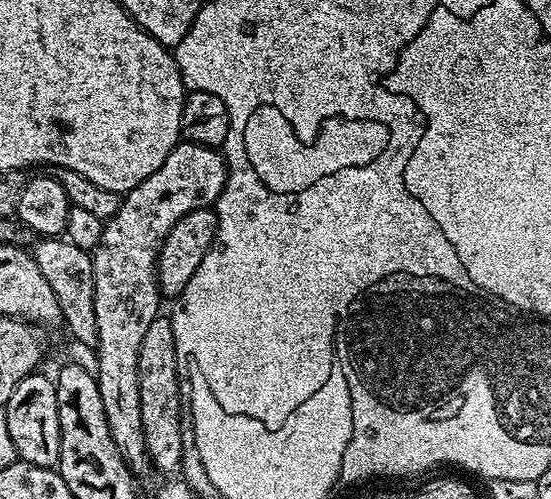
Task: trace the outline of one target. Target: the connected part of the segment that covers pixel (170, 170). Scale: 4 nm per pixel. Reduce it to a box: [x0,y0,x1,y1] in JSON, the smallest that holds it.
[95,140,227,474]

